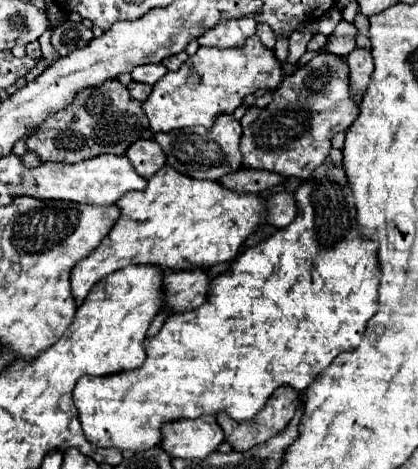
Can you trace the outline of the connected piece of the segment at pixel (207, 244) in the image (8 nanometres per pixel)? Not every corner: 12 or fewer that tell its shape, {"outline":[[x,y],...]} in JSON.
{"outline":[[165,166],[71,270],[81,306],[129,264],[237,256],[265,200]]}

